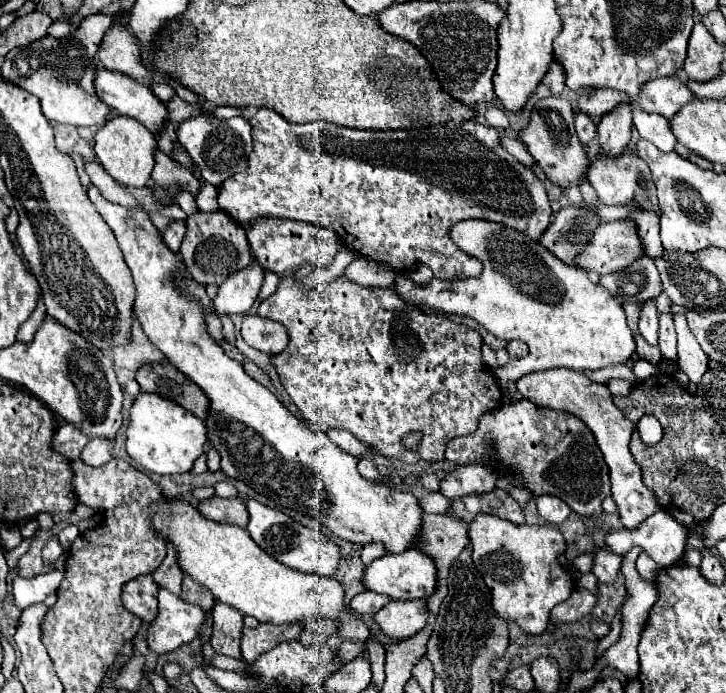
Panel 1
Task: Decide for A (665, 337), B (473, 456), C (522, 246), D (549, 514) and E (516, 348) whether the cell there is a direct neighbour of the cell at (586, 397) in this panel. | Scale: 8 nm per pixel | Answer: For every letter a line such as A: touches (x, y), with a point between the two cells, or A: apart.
A: apart
B: touches (584, 426)
C: touches (549, 369)
D: apart
E: apart

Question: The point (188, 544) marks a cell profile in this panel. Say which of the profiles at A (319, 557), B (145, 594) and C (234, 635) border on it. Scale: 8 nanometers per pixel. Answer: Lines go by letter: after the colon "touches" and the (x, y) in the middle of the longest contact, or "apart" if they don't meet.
A: touches (280, 561)
B: apart
C: touches (232, 606)

